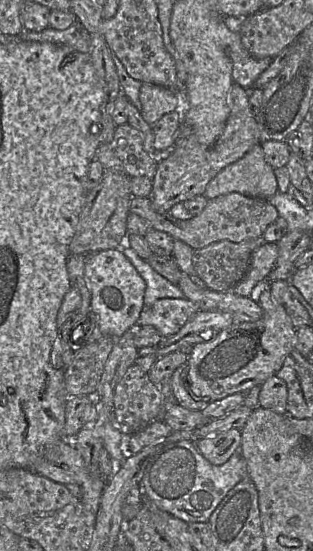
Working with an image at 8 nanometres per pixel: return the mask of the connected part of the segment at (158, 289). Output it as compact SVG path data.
M127 243L120 248L136 267L139 274L146 282L144 295L144 306L151 306L156 300L161 298L183 298L184 294L178 285L171 283L168 279L160 275L136 251Z

